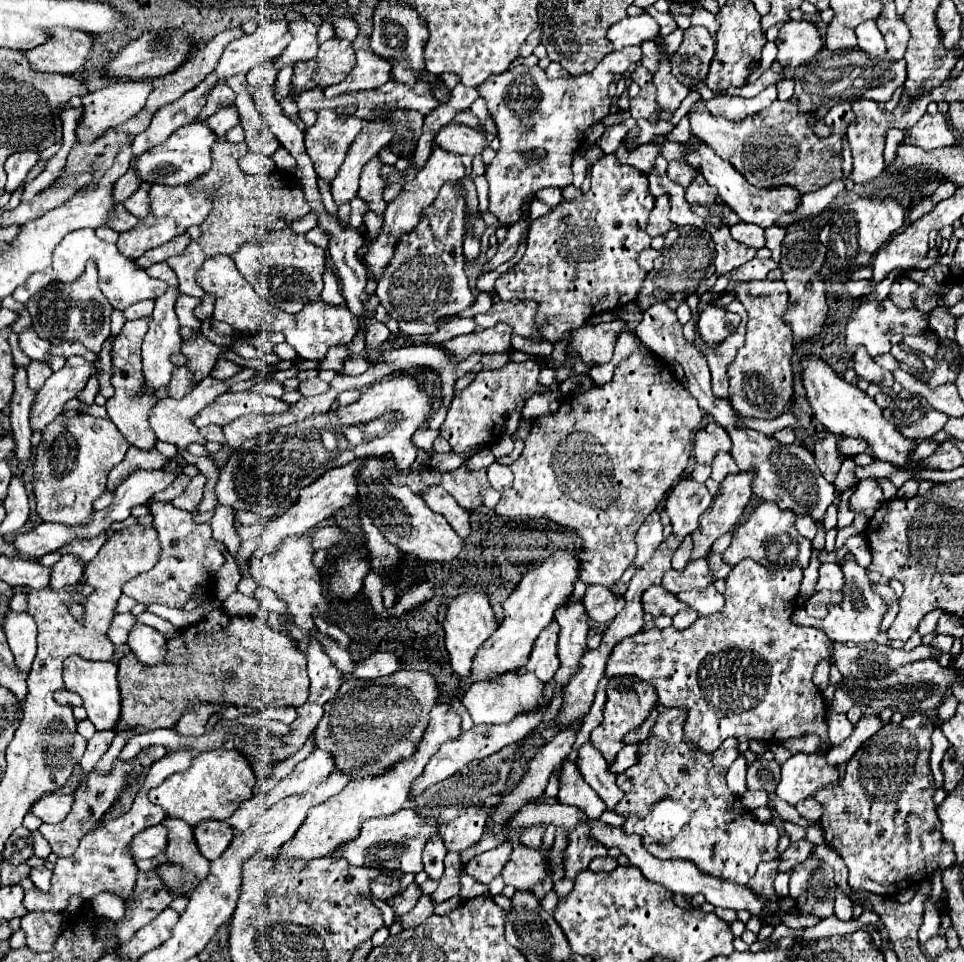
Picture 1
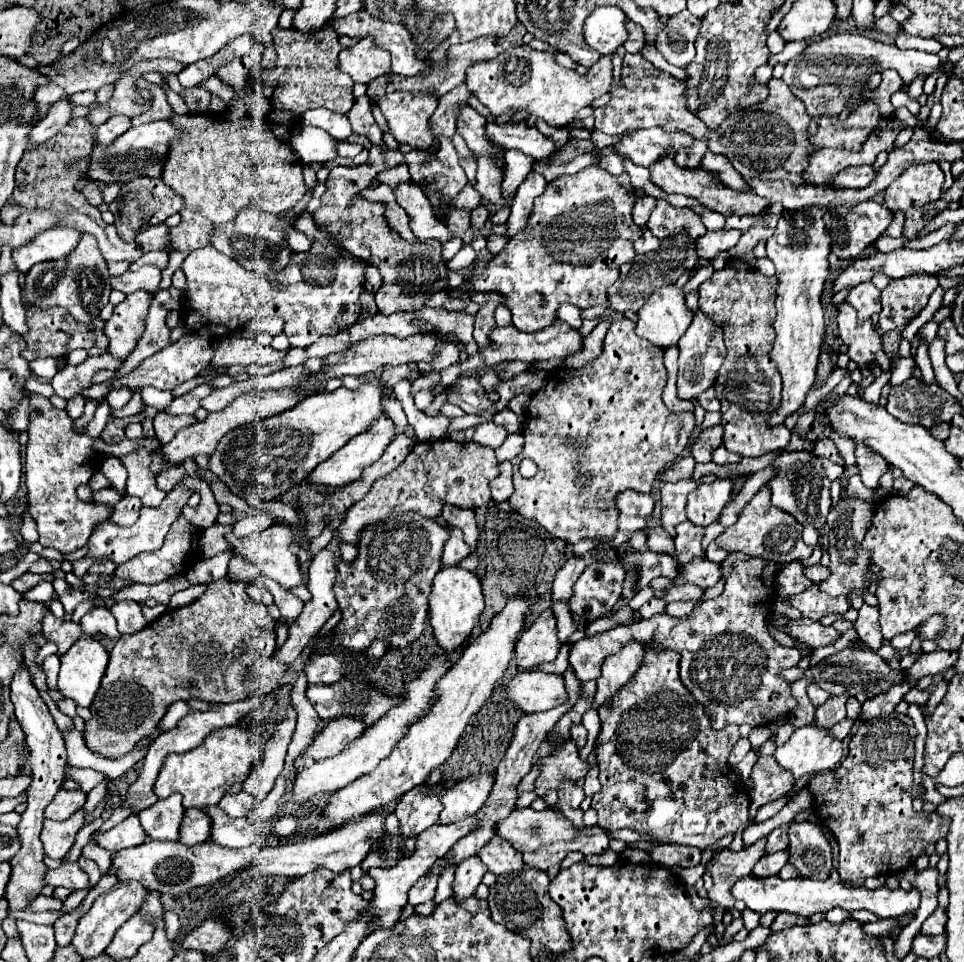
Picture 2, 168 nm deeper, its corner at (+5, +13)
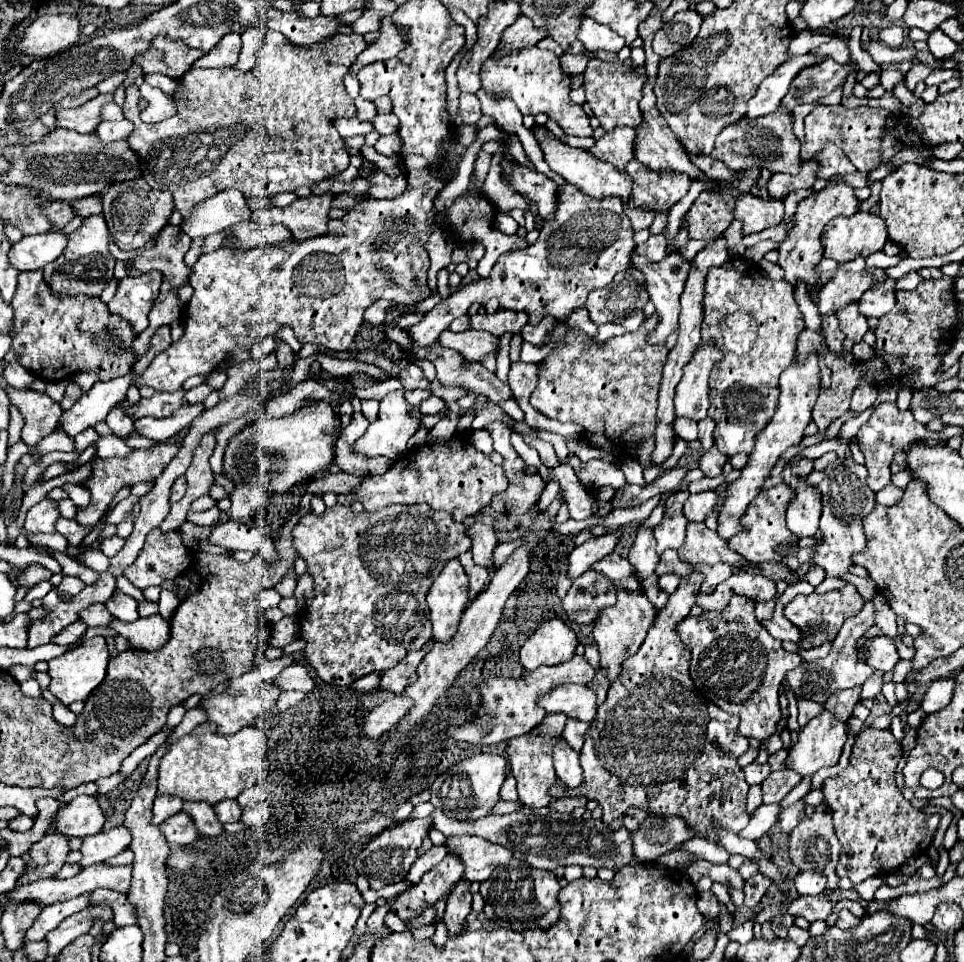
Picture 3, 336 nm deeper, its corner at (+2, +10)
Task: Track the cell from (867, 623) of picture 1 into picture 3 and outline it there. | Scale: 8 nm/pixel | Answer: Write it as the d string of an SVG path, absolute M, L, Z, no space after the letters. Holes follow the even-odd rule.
M846 458L844 462L836 460L834 466L828 466L826 468L828 476L818 484L820 492L822 492L822 518L820 518L820 530L824 534L824 544L826 548L822 550L822 544L820 544L820 550L818 554L814 556L814 562L818 566L822 566L826 570L826 574L830 578L842 578L844 574L850 572L850 566L854 564L852 562L852 556L858 554L858 552L864 552L866 550L866 536L864 536L864 518L874 510L874 492L868 488L866 484L866 466L858 466L852 458Z

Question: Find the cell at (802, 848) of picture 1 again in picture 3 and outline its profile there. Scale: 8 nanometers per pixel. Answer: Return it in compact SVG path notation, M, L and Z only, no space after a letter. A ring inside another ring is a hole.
M756 872L752 874L746 884L744 884L744 894L746 894L746 900L744 900L744 906L746 908L752 908L760 902L760 898L766 894L768 886L772 884L772 880L768 876L764 876L762 872Z

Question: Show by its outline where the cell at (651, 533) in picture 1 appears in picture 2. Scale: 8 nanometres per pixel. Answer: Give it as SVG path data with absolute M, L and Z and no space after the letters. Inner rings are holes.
M619 493L619 513L623 515L639 515L639 517L649 517L653 513L655 499L647 493Z

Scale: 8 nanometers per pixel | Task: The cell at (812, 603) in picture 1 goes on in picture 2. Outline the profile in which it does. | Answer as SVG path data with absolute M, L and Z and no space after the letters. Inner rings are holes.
M811 585L809 589L805 589L799 595L793 595L789 599L789 603L791 603L791 607L801 611L801 617L807 617L813 621L819 621L821 617L831 615L831 613L843 615L851 608L845 596L840 595L833 598L826 593L821 593L817 585Z

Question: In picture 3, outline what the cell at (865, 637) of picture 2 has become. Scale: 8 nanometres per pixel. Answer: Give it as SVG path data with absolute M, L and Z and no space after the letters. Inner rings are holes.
M874 636L874 638L868 638L866 640L866 648L864 648L864 656L866 656L866 662L876 668L876 670L882 670L882 672L888 672L896 666L896 662L900 660L894 644L890 638L886 636Z

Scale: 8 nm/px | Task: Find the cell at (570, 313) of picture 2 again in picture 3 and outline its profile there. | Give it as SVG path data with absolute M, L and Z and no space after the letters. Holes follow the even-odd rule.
M546 318L546 320L542 320L540 324L538 324L538 328L530 328L530 324L526 324L524 328L522 328L522 332L520 332L520 336L522 336L522 340L526 340L526 342L530 342L530 344L534 344L534 346L540 346L544 340L546 340L546 336L550 334L550 328L554 328L558 324L558 320L554 320L554 318Z

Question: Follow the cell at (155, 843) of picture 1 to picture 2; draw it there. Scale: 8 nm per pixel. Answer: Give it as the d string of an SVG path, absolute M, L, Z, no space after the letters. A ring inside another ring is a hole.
M131 815L125 821L121 821L119 825L115 825L113 829L103 831L103 833L93 833L91 837L93 837L93 841L97 841L99 847L107 849L109 853L117 853L125 847L141 845L145 841L145 831L139 823L139 817Z

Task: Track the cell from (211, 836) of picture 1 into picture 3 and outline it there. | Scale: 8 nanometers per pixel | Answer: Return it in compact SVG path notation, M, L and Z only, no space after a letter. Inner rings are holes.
M180 812L178 816L172 816L170 820L166 820L166 824L162 824L162 834L166 836L168 844L194 844L194 840L198 840L198 830L196 824L190 816L186 816L184 812Z

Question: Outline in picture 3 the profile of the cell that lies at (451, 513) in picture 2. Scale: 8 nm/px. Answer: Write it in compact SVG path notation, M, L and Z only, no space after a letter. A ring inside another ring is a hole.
M474 522L468 526L468 534L472 538L472 554L474 562L486 568L492 568L492 550L496 546L496 534L490 526Z

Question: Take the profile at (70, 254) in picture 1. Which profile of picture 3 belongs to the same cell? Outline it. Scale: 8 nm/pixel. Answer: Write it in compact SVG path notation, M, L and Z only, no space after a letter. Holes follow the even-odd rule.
M48 232L42 236L24 236L18 244L10 248L10 264L24 270L40 270L46 264L54 262L58 256L62 256L64 248L68 244L66 234L62 232Z

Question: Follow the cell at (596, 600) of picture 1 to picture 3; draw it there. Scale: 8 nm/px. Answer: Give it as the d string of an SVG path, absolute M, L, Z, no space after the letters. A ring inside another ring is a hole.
M584 572L578 580L574 580L566 598L562 600L562 608L570 620L578 624L596 622L600 610L614 606L616 602L616 586L600 572Z

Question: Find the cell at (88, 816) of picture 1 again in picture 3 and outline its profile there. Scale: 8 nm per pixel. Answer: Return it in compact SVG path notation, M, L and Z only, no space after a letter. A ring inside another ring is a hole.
M56 830L46 832L46 836L42 840L32 844L30 858L28 858L30 870L18 882L28 884L28 882L34 882L36 878L40 880L40 878L54 876L64 866L68 854L70 854L68 836L64 836L62 832L56 832Z

